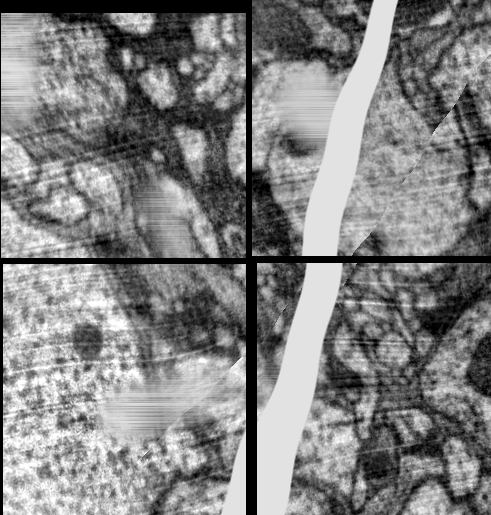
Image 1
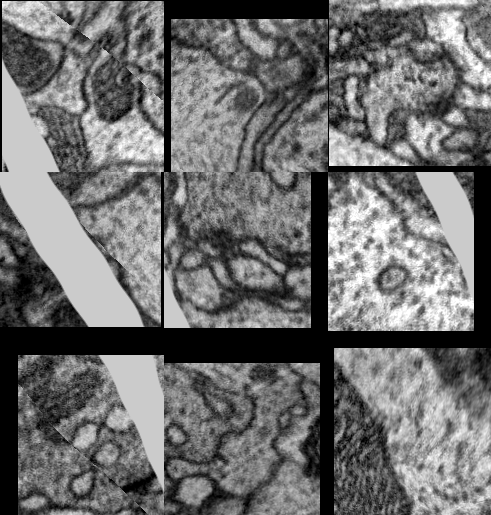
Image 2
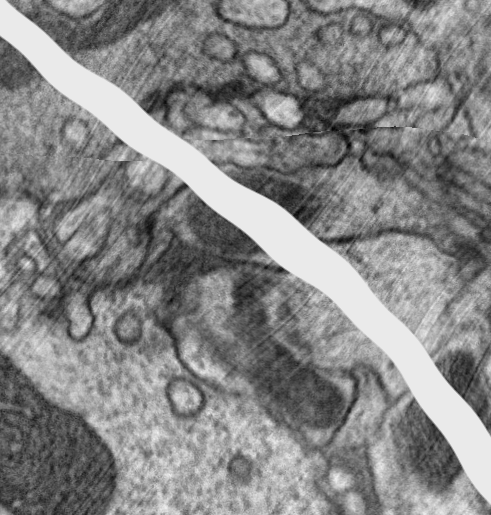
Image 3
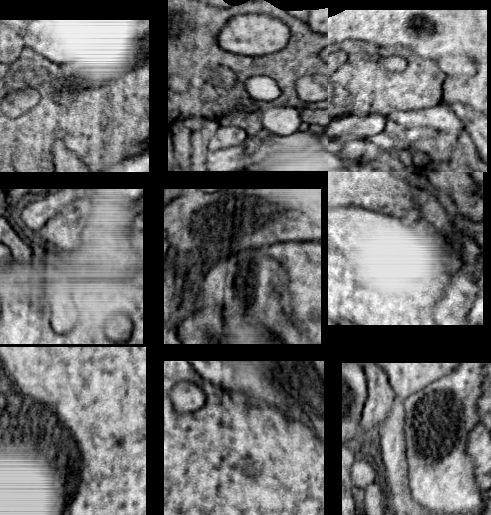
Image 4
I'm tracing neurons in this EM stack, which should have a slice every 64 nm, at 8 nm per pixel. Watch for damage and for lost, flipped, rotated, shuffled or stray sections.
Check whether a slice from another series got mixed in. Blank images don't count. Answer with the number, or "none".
1

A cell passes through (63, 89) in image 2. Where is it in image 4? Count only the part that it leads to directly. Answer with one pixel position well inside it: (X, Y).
(380, 396)

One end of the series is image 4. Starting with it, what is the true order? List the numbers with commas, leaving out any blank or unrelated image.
4, 3, 2

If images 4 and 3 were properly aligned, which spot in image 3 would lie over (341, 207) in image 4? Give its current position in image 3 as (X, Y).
(381, 235)

